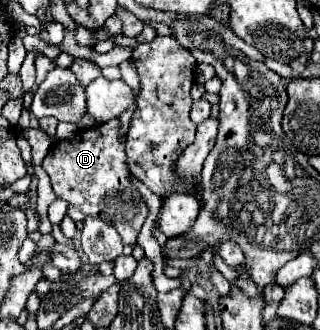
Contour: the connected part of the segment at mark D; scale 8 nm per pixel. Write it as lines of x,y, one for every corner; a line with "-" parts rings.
106,121
92,129
78,131
70,141
56,141
42,161
44,171
50,175
56,197
68,201
68,217
82,221
88,215
96,215
114,225
126,245
134,245
140,227
148,215
148,207
140,193
128,181
126,153
118,135
118,121

